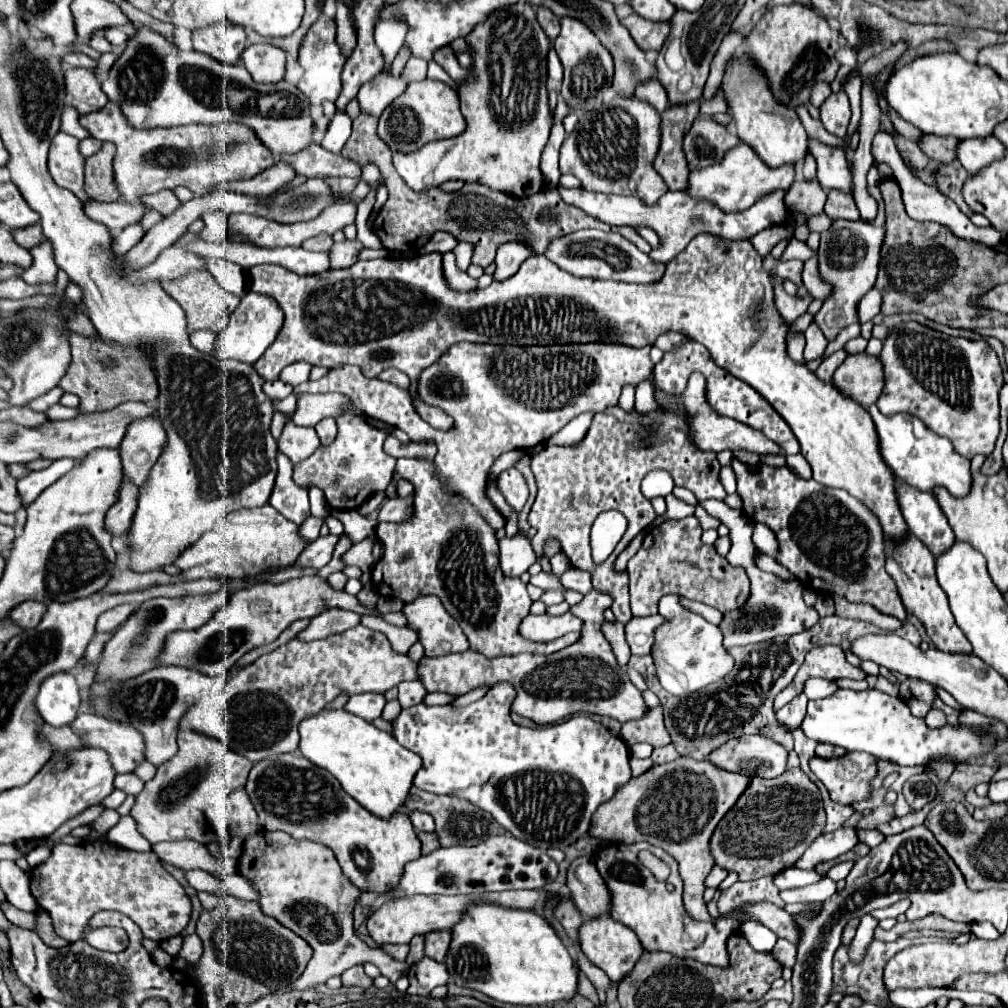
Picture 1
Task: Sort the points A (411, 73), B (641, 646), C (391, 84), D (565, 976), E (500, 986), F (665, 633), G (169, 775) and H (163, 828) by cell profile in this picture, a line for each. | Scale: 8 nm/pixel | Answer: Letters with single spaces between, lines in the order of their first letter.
A
B
C
D E
F
G H

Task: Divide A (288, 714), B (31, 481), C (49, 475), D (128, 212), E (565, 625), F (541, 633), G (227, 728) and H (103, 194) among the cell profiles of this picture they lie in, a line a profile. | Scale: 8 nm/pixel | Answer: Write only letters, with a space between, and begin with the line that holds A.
A G
B C
D
E F
H

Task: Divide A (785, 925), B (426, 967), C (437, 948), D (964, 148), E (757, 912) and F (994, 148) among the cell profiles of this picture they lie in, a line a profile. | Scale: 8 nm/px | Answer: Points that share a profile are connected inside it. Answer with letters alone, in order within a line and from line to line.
A E
B
C
D F

